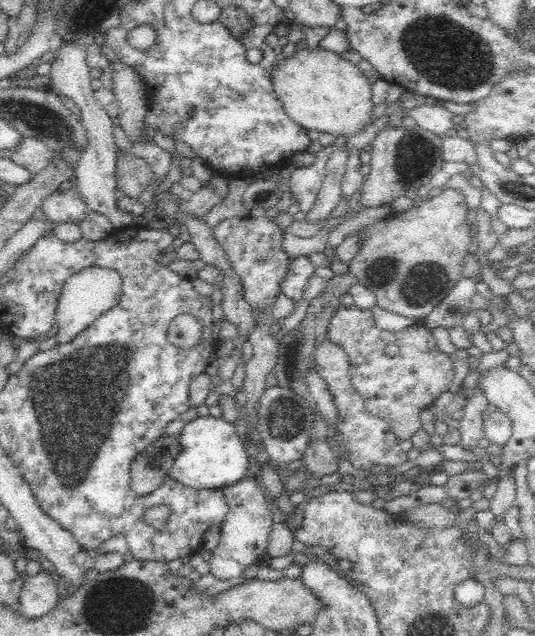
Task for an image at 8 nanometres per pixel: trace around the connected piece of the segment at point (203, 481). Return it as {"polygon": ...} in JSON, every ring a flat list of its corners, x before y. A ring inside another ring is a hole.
{"polygon":[[198,417,184,425,184,431,178,435,180,453,174,457,172,479,180,481,182,487,192,489,216,489,234,485,246,475,254,473,252,453,246,441,234,431,234,423,220,417]]}

